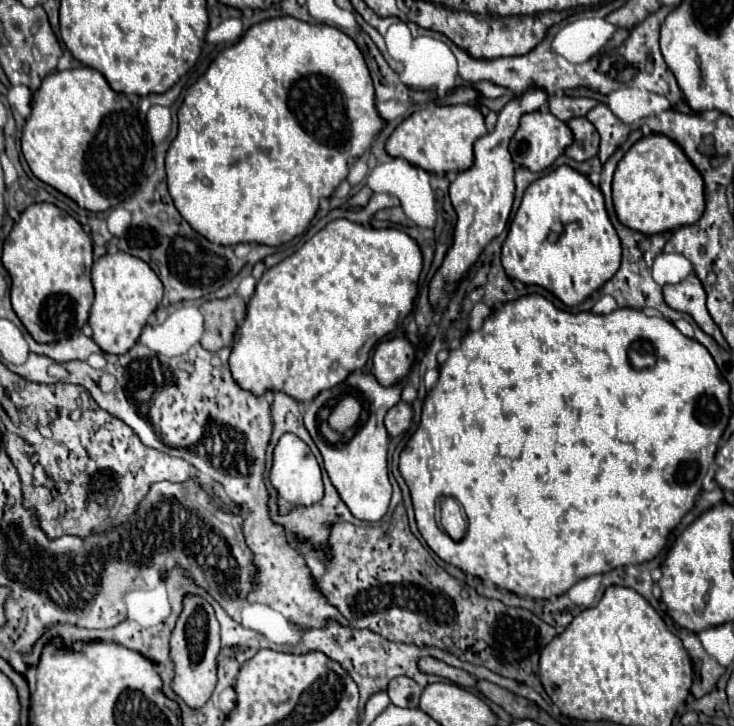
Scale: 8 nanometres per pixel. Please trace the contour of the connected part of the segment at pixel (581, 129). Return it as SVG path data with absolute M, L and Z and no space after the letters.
M579 117L579 119L569 119L567 125L573 131L575 141L565 153L569 157L573 157L575 161L587 161L587 159L595 157L599 151L599 135L597 135L597 129L593 127L593 123L589 123L589 119Z

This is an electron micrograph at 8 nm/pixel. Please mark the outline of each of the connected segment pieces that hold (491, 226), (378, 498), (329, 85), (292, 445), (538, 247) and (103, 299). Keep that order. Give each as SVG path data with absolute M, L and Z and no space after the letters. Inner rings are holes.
M531 87L529 91L523 91L521 95L515 95L499 113L497 127L493 133L487 133L475 141L475 159L473 165L465 171L459 171L449 187L451 203L457 211L457 225L455 225L455 239L453 247L449 249L441 269L435 273L429 289L429 301L433 307L437 307L441 299L441 291L445 291L445 283L459 283L465 275L467 269L477 261L479 253L485 249L485 245L497 237L509 219L511 213L511 203L513 203L513 159L509 155L509 141L513 133L519 127L519 119L525 113L539 111L547 105L549 93L541 87Z
M355 371L345 379L343 385L345 393L357 395L357 399L361 399L363 403L363 413L361 419L355 427L347 429L345 433L333 431L327 421L321 423L318 412L321 408L312 403L307 405L305 411L305 427L310 436L313 437L317 449L323 455L323 463L325 469L335 485L335 489L339 491L341 499L347 503L347 507L351 509L351 513L357 519L363 521L379 521L387 509L389 509L389 501L391 501L391 483L389 483L389 471L387 471L387 451L389 451L389 435L385 431L383 419L385 413L399 403L401 399L401 385L393 385L393 387L383 387L375 381L375 377L371 373L361 373Z
M275 17L267 19L263 23L253 25L239 43L223 49L217 59L209 65L207 73L189 87L185 101L177 113L179 117L179 131L173 143L169 145L167 157L165 157L165 169L167 169L167 183L169 193L175 201L177 211L183 215L183 219L205 239L221 245L239 245L239 243L261 243L261 245L281 245L291 241L293 237L301 235L307 225L311 223L313 215L319 209L319 201L323 197L331 197L337 185L347 177L351 163L355 163L369 147L373 137L383 129L385 121L379 117L375 109L375 91L373 83L365 65L365 59L361 51L357 49L355 41L341 33L335 27L329 25L317 25L317 23L305 23L295 17Z
M283 433L273 449L273 465L269 481L277 489L277 509L281 515L291 513L295 507L311 507L323 499L321 469L311 449L293 433Z
M561 165L549 175L533 181L525 189L521 207L509 225L509 233L501 251L501 263L511 279L517 279L525 285L539 285L559 297L565 305L579 305L593 291L601 289L603 283L617 273L621 263L621 243L607 217L599 187L567 165Z
M117 251L113 255L107 253L93 263L91 281L95 287L95 301L89 314L93 341L105 353L119 355L129 351L137 343L141 329L147 325L147 319L161 303L161 297L163 297L161 279L143 259Z

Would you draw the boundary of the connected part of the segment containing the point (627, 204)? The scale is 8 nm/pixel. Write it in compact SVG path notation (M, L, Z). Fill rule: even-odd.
M665 135L639 139L621 159L613 175L613 205L625 227L643 235L675 231L697 223L705 211L703 179L683 149Z

